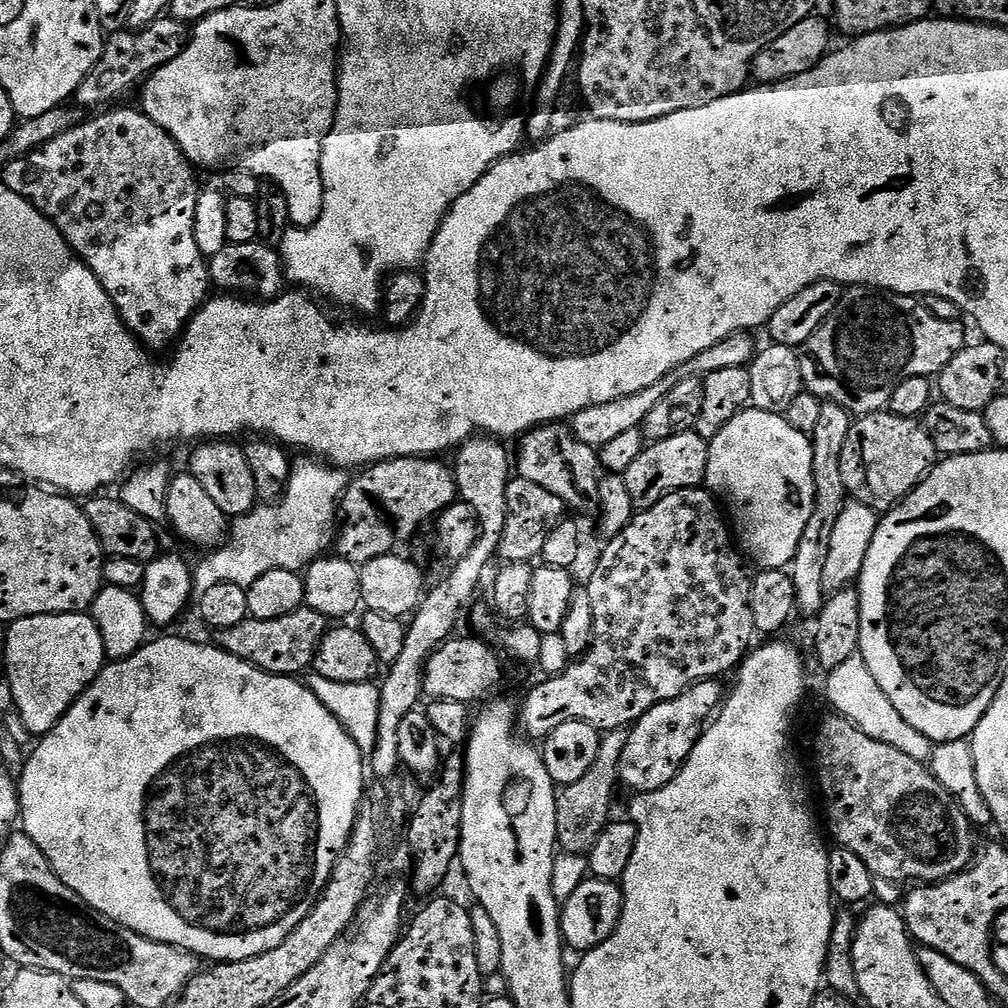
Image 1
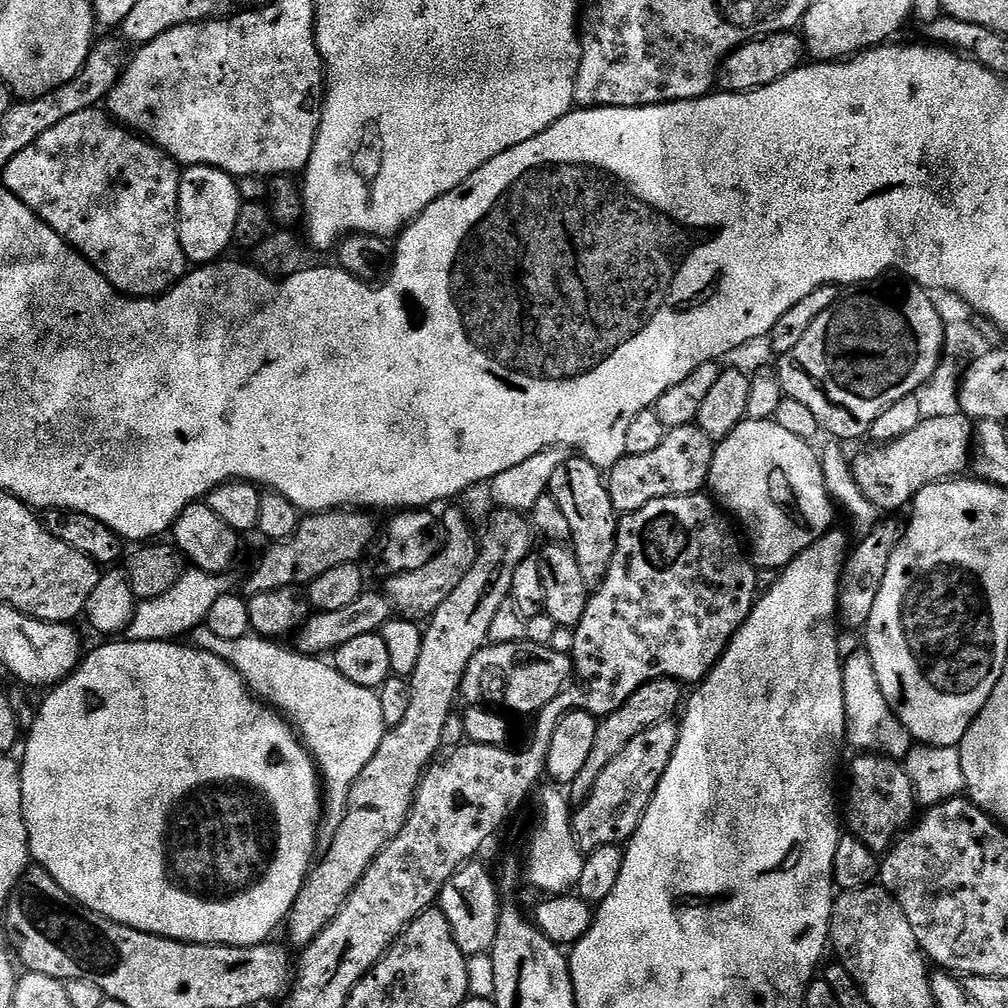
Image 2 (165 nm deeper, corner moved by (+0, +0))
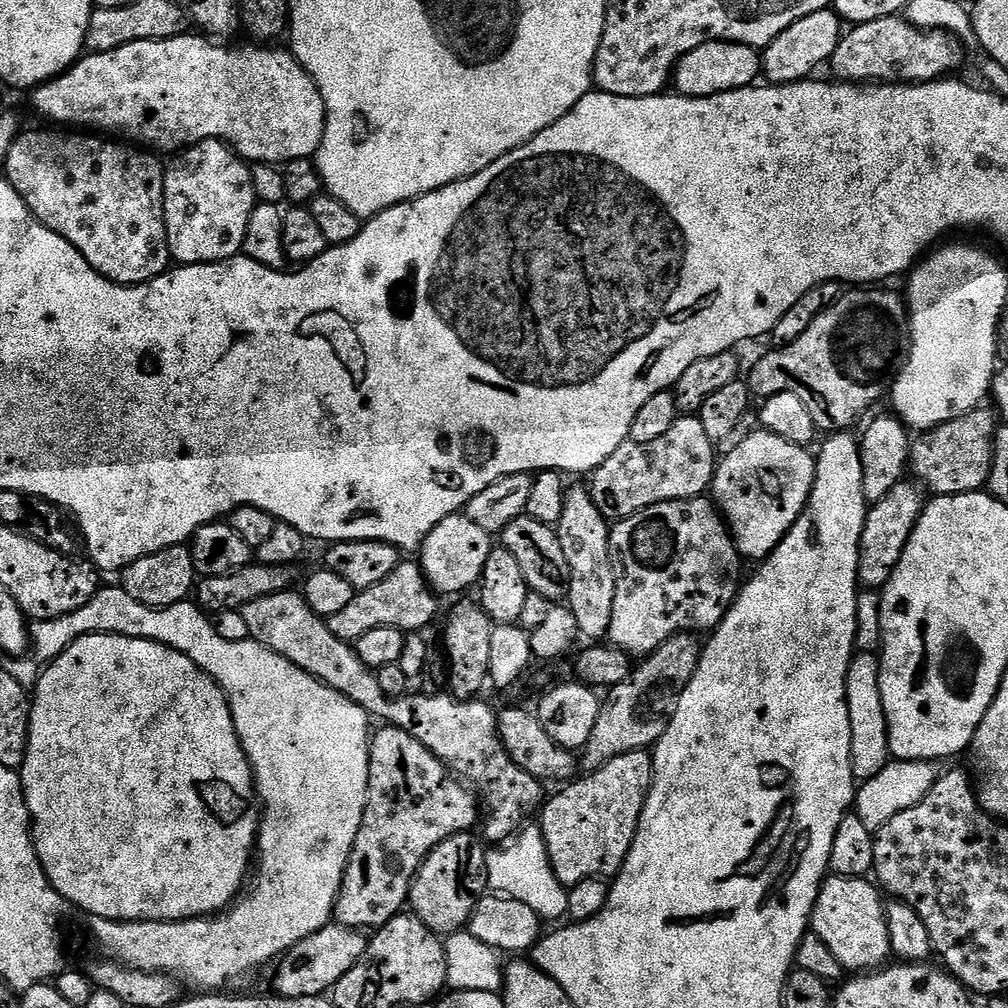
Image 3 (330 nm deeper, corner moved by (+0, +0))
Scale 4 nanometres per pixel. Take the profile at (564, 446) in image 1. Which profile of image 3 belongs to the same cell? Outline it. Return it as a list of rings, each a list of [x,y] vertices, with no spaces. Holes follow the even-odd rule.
[[[587,487],[567,489],[566,506],[562,506],[562,518],[556,533],[562,542],[562,554],[566,554],[566,562],[570,566],[570,591],[566,606],[574,614],[583,639],[588,639],[588,642],[603,641],[614,614],[618,564],[610,539],[610,521],[598,510]]]

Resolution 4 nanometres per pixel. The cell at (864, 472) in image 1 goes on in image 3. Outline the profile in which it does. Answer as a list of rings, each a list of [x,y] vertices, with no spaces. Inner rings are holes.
[[[981,406],[972,412],[965,412],[915,437],[910,453],[910,472],[917,476],[915,479],[929,493],[932,491],[933,497],[961,496],[967,492],[981,491],[987,485],[998,427],[997,413],[989,408]]]

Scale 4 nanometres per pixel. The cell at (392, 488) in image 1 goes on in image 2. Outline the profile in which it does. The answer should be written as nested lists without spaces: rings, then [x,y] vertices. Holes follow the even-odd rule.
[[[346,508],[305,515],[293,536],[267,545],[268,549],[261,554],[260,561],[253,566],[244,584],[243,595],[251,598],[275,588],[300,588],[334,566],[363,561],[364,551],[373,547],[378,532],[378,524],[376,528],[375,522],[368,516],[371,515],[367,511]]]

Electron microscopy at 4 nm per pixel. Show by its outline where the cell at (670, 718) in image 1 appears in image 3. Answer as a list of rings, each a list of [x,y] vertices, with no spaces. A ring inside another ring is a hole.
[[[645,750],[622,754],[606,762],[606,766],[602,766],[598,771],[581,775],[565,783],[561,792],[556,792],[553,796],[551,793],[547,797],[538,816],[538,827],[544,831],[550,866],[564,885],[571,886],[595,876],[612,878],[627,865],[630,846],[636,842],[638,822],[644,815],[644,803],[651,786],[652,752]]]

